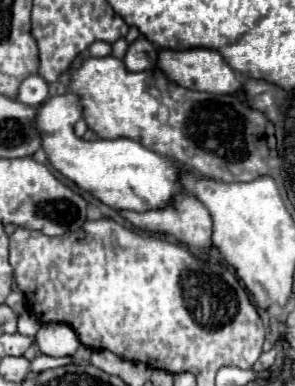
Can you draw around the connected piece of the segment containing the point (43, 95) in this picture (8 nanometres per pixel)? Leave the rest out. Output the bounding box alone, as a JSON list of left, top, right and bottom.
[16,74,48,108]

